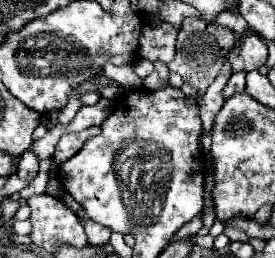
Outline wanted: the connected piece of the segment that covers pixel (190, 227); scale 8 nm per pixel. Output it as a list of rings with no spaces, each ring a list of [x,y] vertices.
[[[201,213],[197,219],[191,219],[189,223],[185,223],[185,227],[181,227],[181,231],[179,231],[171,241],[183,239],[183,237],[187,237],[187,235],[195,235],[195,233],[199,231],[199,223],[201,223],[201,219],[203,219],[203,213]]]

